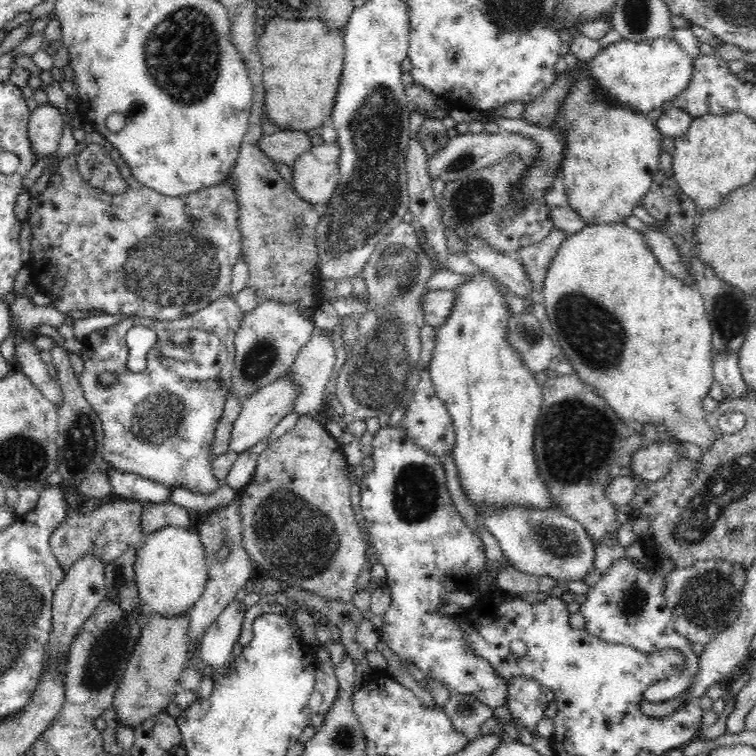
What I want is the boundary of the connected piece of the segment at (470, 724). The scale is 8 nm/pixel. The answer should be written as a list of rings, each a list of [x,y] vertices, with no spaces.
[[[453,691],[444,708],[454,729],[464,734],[470,743],[484,736],[483,725],[494,718],[490,707],[467,693]]]

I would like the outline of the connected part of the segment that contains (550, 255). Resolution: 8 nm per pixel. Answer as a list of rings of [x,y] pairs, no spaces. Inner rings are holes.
[[[552,228],[547,238],[530,247],[522,248],[514,254],[521,259],[529,279],[532,281],[533,290],[541,299],[544,282],[550,262],[557,256],[561,243],[566,240],[567,234]]]

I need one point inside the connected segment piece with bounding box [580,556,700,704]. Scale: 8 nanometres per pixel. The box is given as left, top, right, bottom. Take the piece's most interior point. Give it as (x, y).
(627, 606)

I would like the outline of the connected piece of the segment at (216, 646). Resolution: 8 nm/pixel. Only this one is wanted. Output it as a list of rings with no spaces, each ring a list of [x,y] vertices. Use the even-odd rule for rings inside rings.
[[[235,598],[202,636],[200,661],[215,670],[225,667],[227,660],[232,657],[234,644],[240,638],[244,614],[246,614],[246,606]]]

